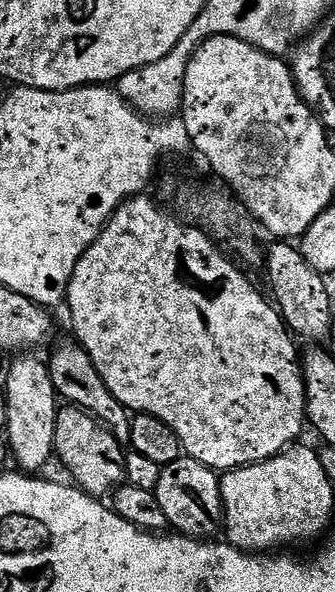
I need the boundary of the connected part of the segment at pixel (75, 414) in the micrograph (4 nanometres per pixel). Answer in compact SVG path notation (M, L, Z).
M62 406L58 413L57 431L54 435L56 458L69 469L77 481L76 486L88 496L96 499L106 498L106 494L125 479L126 450L110 429L86 414L78 406Z

